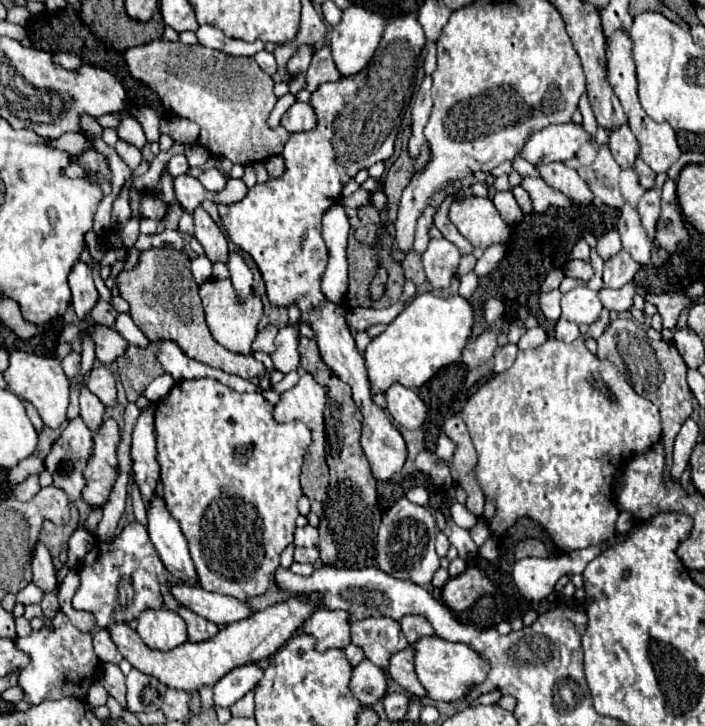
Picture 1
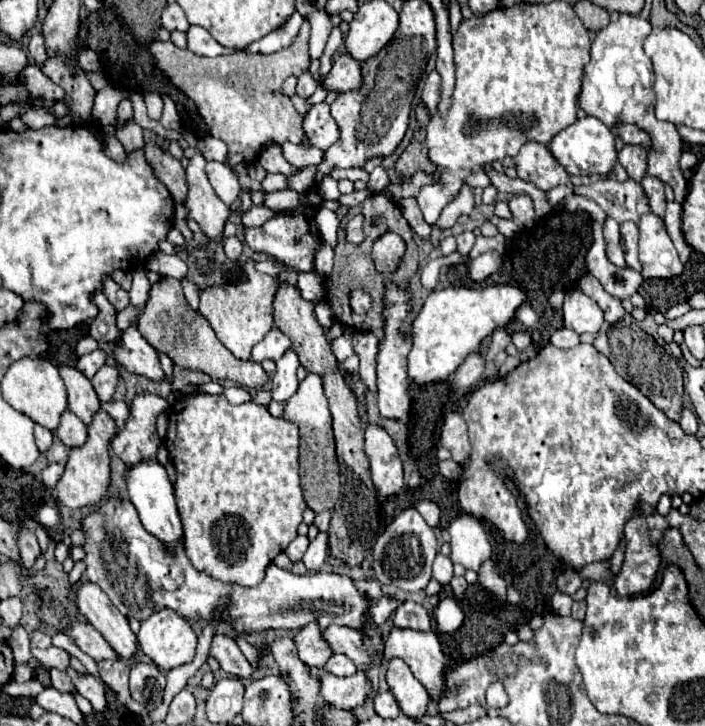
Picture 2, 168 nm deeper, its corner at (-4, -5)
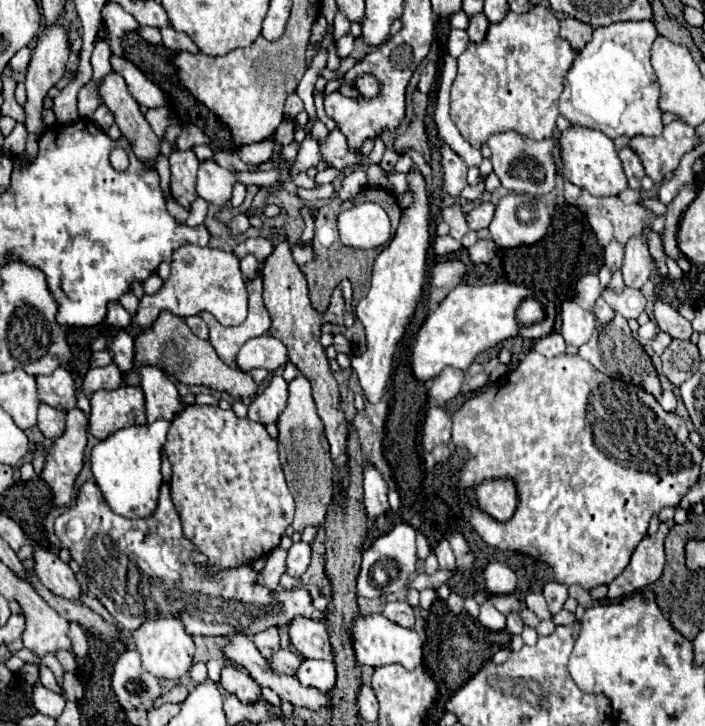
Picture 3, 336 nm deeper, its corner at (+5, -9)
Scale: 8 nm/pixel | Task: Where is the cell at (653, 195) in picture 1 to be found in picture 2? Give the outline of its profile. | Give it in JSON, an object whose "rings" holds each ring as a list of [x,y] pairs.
{"rings":[[[643,214],[639,220],[639,262],[641,276],[651,278],[675,278],[683,272],[677,250],[665,230],[665,224],[655,214]]]}

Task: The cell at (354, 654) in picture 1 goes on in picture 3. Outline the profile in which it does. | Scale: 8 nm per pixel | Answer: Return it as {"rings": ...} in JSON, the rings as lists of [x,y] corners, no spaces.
{"rings":[[[304,660],[302,666],[296,672],[298,680],[304,686],[314,686],[318,690],[330,690],[334,688],[336,672],[334,672],[334,662],[324,662],[324,660]]]}

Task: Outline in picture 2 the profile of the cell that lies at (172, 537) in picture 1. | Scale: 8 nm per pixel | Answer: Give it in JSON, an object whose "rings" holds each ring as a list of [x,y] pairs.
{"rings":[[[141,460],[137,464],[127,464],[125,484],[127,484],[129,500],[135,506],[145,530],[151,532],[155,538],[163,540],[169,548],[173,548],[179,542],[179,538],[183,538],[183,526],[181,526],[181,518],[175,506],[173,484],[169,482],[165,466],[157,460]]]}

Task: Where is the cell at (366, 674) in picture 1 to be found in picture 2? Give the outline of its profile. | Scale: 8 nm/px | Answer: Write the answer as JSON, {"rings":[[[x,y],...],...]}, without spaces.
{"rings":[[[309,668],[309,674],[321,684],[321,698],[333,708],[341,710],[353,710],[355,706],[363,704],[371,688],[363,670],[347,678],[331,676],[323,668]]]}

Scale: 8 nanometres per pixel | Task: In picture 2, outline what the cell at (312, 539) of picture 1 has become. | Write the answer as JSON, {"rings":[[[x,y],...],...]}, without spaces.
{"rings":[[[297,536],[285,550],[285,554],[289,556],[291,562],[299,562],[307,550],[307,544],[309,544],[309,538],[307,536]]]}

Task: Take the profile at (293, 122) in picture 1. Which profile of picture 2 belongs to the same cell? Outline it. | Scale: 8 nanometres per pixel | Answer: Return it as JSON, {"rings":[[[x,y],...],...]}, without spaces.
{"rings":[[[327,102],[315,104],[311,108],[311,112],[303,118],[303,130],[311,144],[323,152],[339,140],[339,126],[331,116]]]}

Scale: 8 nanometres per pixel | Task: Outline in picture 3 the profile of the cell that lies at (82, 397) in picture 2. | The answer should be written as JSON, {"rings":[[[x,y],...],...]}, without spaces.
{"rings":[[[56,368],[48,376],[36,376],[38,382],[38,396],[44,404],[50,404],[52,408],[58,408],[62,412],[70,412],[70,408],[76,408],[76,382],[72,374],[66,368]]]}

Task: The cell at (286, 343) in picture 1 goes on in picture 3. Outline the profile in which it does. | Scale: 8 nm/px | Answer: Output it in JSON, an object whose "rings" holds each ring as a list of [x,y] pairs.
{"rings":[[[274,374],[266,390],[252,400],[248,408],[248,418],[260,424],[276,422],[286,406],[286,398],[288,398],[288,384],[282,378],[282,374]]]}

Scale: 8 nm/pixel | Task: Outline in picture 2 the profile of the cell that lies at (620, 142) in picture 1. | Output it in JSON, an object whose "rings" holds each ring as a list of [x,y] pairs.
{"rings":[[[625,146],[619,152],[619,164],[627,170],[629,178],[641,182],[647,174],[647,150],[639,146]]]}

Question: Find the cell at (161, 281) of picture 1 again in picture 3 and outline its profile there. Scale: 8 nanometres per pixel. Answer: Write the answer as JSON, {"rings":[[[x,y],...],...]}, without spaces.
{"rings":[[[160,312],[158,320],[150,326],[140,330],[140,334],[134,338],[134,360],[138,366],[142,364],[152,364],[158,366],[162,372],[174,376],[182,384],[198,384],[198,386],[208,386],[212,390],[222,390],[228,392],[234,398],[244,398],[244,396],[254,396],[258,386],[252,380],[248,372],[242,372],[240,368],[226,366],[216,350],[210,346],[208,340],[200,340],[192,334],[192,330],[186,326],[184,318],[174,316],[172,312]]]}

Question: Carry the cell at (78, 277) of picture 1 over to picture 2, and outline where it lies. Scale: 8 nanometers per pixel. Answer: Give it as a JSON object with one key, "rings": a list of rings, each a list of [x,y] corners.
{"rings":[[[95,292],[93,300],[95,300],[95,306],[99,308],[99,316],[91,322],[89,334],[97,342],[119,342],[121,340],[121,332],[119,332],[119,328],[115,324],[117,310],[109,304],[109,300],[105,298],[103,292]]]}

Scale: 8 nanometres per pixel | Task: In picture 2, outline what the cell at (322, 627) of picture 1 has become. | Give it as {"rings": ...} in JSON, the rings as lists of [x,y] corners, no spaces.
{"rings":[[[309,624],[307,628],[301,628],[295,636],[295,646],[299,660],[307,666],[323,666],[327,658],[333,654],[327,644],[323,644],[321,630],[317,624]]]}

